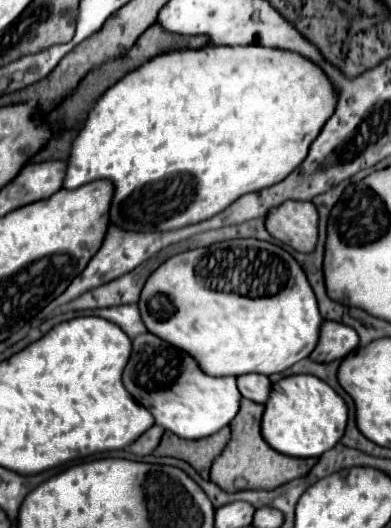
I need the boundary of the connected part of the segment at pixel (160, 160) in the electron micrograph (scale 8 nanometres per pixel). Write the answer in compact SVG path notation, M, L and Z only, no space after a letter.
M204 46L200 50L168 52L168 54L162 54L160 58L152 58L152 62L146 62L144 66L126 74L120 82L108 88L106 94L96 102L96 106L88 114L84 128L80 130L78 138L72 144L64 188L78 188L82 184L102 180L102 178L112 180L116 186L116 192L114 192L114 200L110 208L110 220L112 224L124 230L136 230L136 232L162 230L164 232L164 230L198 224L202 220L216 216L220 210L228 208L240 196L258 192L266 186L272 186L284 180L296 166L300 166L300 162L304 162L310 144L316 140L316 136L324 128L324 122L334 114L334 108L336 108L336 90L332 82L328 80L328 76L322 72L318 64L312 64L302 54L276 50L276 48L264 48L264 46Z

